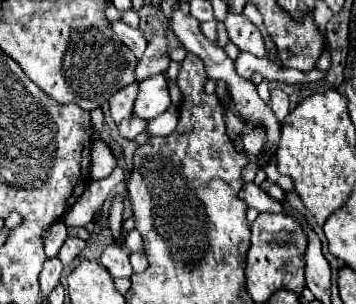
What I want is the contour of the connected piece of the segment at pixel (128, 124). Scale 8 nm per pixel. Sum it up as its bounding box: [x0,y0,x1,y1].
[118,116,148,140]

